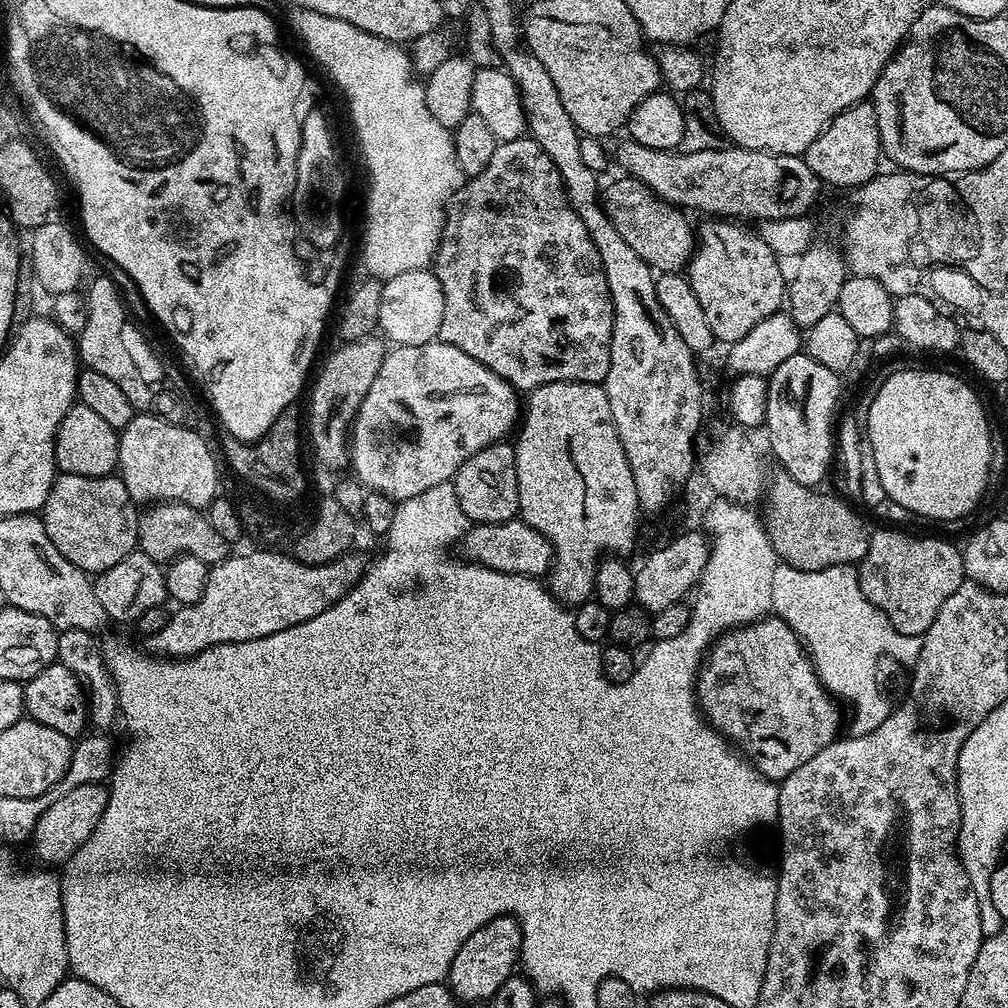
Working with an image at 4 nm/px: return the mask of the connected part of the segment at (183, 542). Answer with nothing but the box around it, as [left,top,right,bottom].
[138,502,230,566]

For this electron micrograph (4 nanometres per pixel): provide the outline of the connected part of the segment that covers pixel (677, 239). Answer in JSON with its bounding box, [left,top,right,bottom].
[602,174,698,274]

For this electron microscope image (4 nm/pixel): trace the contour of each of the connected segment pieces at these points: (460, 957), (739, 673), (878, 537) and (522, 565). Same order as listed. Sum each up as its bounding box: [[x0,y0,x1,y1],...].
[[446,916,522,1004],[696,614,840,782],[858,526,966,637],[458,519,552,577]]

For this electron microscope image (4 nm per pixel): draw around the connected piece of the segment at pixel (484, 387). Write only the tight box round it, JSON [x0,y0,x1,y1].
[348,342,522,502]

